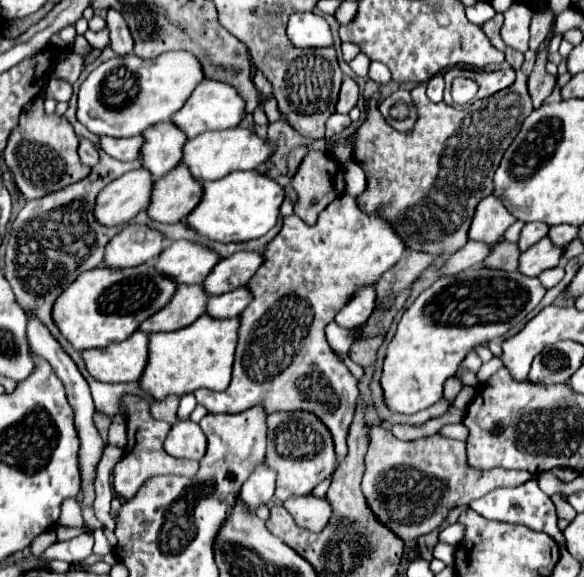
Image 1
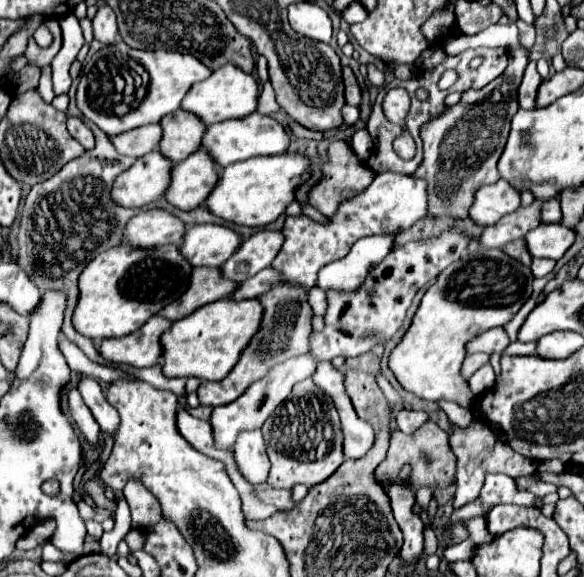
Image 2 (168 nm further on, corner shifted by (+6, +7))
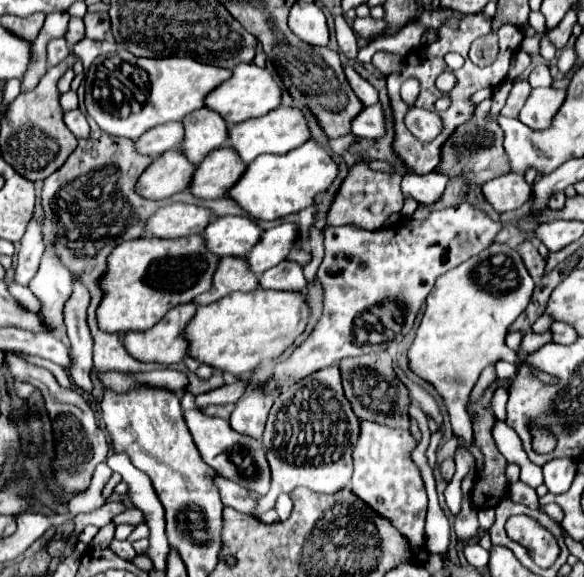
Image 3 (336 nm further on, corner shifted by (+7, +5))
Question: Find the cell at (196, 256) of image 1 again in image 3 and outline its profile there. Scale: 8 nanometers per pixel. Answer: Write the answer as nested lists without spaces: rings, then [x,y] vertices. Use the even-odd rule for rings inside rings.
[[[218,217],[218,219],[214,219],[214,221],[206,227],[204,235],[206,235],[206,245],[208,245],[208,249],[210,249],[212,253],[220,255],[220,257],[226,257],[226,255],[248,257],[250,249],[260,241],[262,229],[260,229],[260,225],[258,225],[254,219],[250,219],[250,217]]]

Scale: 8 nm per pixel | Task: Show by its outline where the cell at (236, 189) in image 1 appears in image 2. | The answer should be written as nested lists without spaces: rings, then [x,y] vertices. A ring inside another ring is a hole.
[[[295,153],[253,157],[247,161],[231,163],[221,169],[219,181],[203,205],[209,209],[211,215],[227,223],[265,227],[273,223],[285,211],[285,207],[295,199],[297,185],[309,177],[307,165],[309,161]]]

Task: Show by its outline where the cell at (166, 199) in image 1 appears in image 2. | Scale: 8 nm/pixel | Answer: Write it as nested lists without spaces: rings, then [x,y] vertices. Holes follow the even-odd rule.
[[[205,151],[191,153],[185,161],[179,161],[171,169],[171,185],[165,191],[169,205],[191,211],[199,207],[219,179],[217,165]]]

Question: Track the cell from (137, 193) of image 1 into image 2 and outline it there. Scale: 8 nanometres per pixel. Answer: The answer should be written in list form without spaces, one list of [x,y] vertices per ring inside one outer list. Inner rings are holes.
[[[151,151],[139,157],[127,171],[119,173],[113,187],[111,199],[121,207],[143,207],[159,197],[163,197],[169,187],[171,161],[167,161],[159,151]]]

